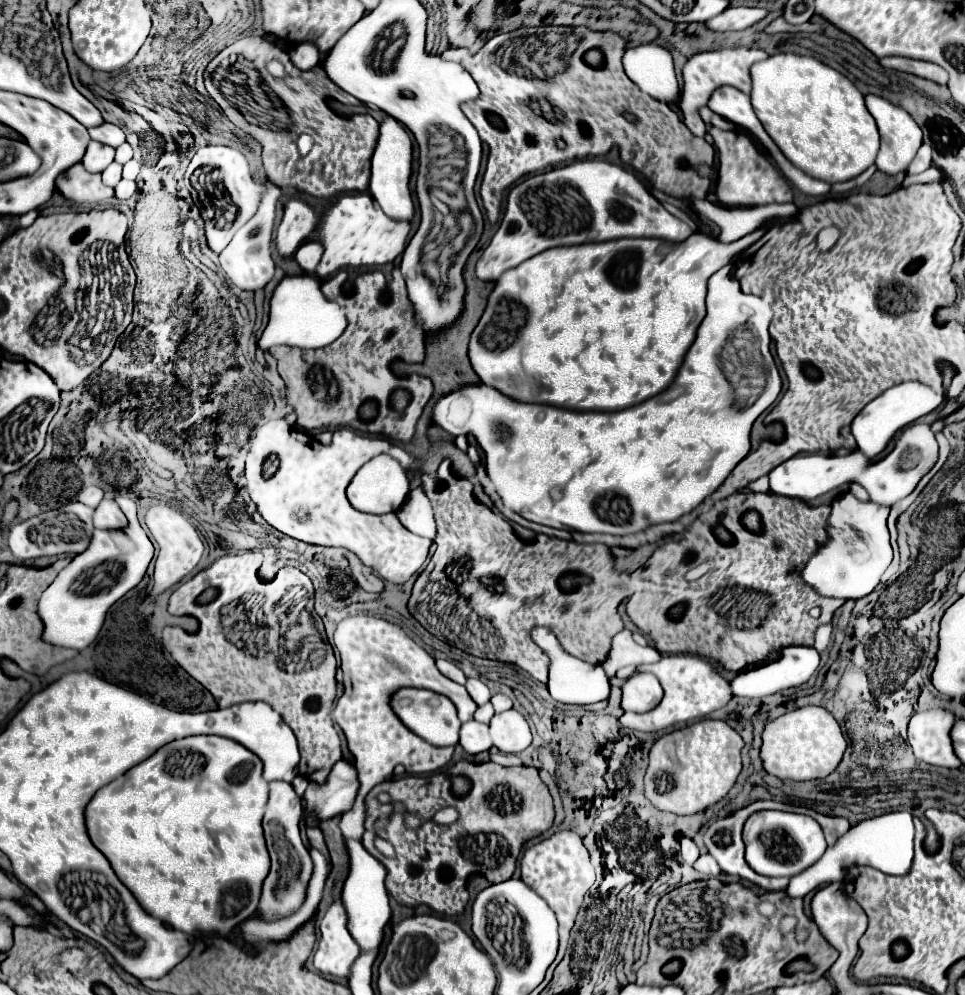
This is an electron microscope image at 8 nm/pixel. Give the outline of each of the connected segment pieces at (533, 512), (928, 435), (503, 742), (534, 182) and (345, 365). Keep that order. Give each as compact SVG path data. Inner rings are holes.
M726 266L722 268L718 274L714 274L708 282L708 298L706 298L706 306L708 306L708 314L706 318L702 320L698 332L696 332L696 340L692 342L692 346L688 348L686 356L684 356L684 362L682 366L678 368L678 374L674 378L674 382L668 386L668 390L656 394L654 398L648 398L646 402L640 402L636 406L630 406L626 410L618 410L618 412L574 412L574 410L564 410L564 408L556 408L556 406L540 406L540 404L518 404L516 400L506 400L506 396L500 396L500 392L494 392L494 388L486 388L486 384L478 384L478 386L466 386L458 392L450 392L450 394L444 394L436 400L434 408L432 408L432 426L438 426L442 432L446 432L448 436L458 436L458 434L474 434L478 444L482 446L484 450L484 464L485 471L488 474L488 478L492 480L496 492L500 494L500 498L504 500L504 504L508 508L512 508L514 512L518 512L520 516L524 516L526 520L532 520L536 524L544 524L544 526L550 526L550 528L558 528L558 530L568 530L568 532L602 532L602 534L634 534L634 532L642 532L646 530L648 526L652 524L662 524L662 522L674 522L678 520L680 516L692 512L696 506L700 506L704 502L704 498L708 498L712 492L716 492L724 480L730 476L730 472L738 466L740 460L746 458L746 454L750 452L750 428L754 424L754 420L776 400L778 392L780 392L780 386L782 386L782 380L780 380L780 374L778 374L778 368L770 356L770 350L768 350L768 339L770 345L769 325L770 318L772 318L772 308L758 296L752 296L752 294L744 294L738 280L730 274L732 266ZM740 324L748 326L754 336L760 340L762 344L762 354L764 358L768 360L768 382L766 382L766 388L764 392L758 396L758 400L748 406L746 410L736 410L732 406L732 388L728 384L728 380L722 376L720 368L718 368L718 352L720 348L724 346L726 338L730 332L734 332ZM554 488L560 488L562 490L562 498L560 500L552 500L550 492Z
M912 422L900 432L894 450L878 462L872 462L860 450L854 450L846 456L804 454L782 462L768 474L768 478L770 478L770 490L774 494L798 500L814 500L838 486L856 482L868 490L870 500L892 506L894 502L902 500L916 488L920 478L936 464L936 460L938 460L938 442L934 438L934 432L930 430L928 424Z
M516 710L494 714L490 720L490 736L498 750L518 754L530 746L532 734L526 718Z
M576 160L562 168L542 172L516 184L508 194L508 204L498 232L492 236L488 248L476 262L476 276L480 280L496 280L502 272L522 264L524 260L554 248L586 242L606 242L616 238L660 238L668 242L682 242L692 234L692 228L672 216L628 170L608 164L604 160Z
M394 268L392 280L386 280L380 270L364 272L354 280L348 280L348 274L344 272L346 270L340 270L340 274L328 278L322 288L350 288L348 330L334 340L334 344L320 350L300 350L292 346L274 346L270 350L278 360L278 372L286 382L286 398L298 414L296 424L304 430L352 426L364 434L380 434L396 442L408 442L414 436L416 420L432 398L434 384L428 376L420 376L414 370L414 366L420 366L426 360L426 344L406 292L406 280L400 268Z

